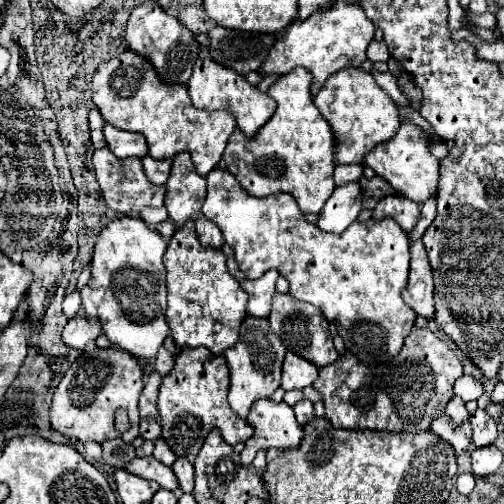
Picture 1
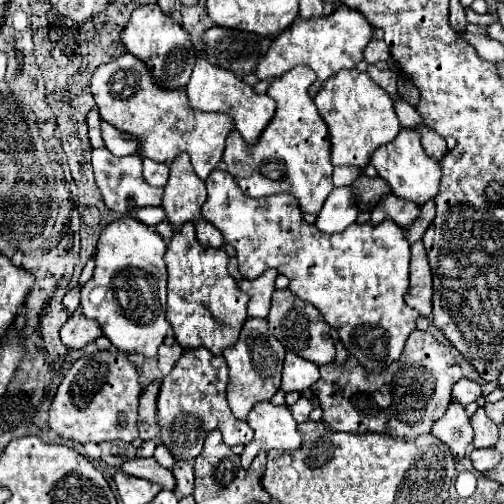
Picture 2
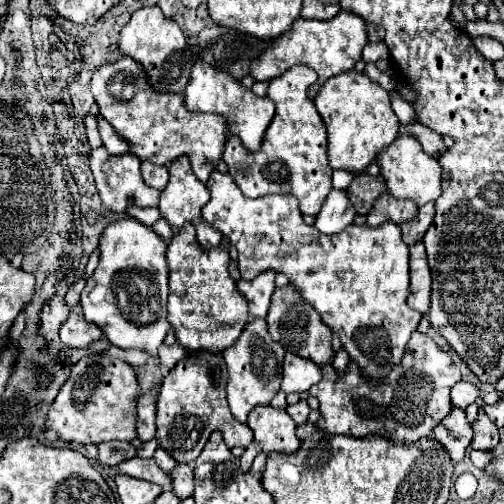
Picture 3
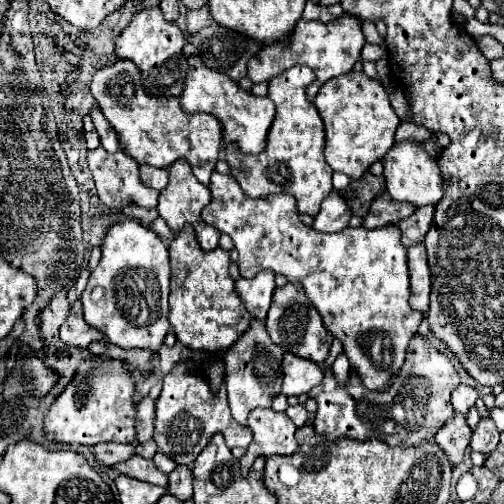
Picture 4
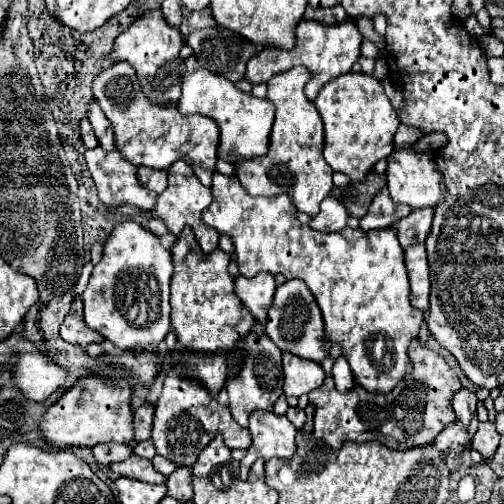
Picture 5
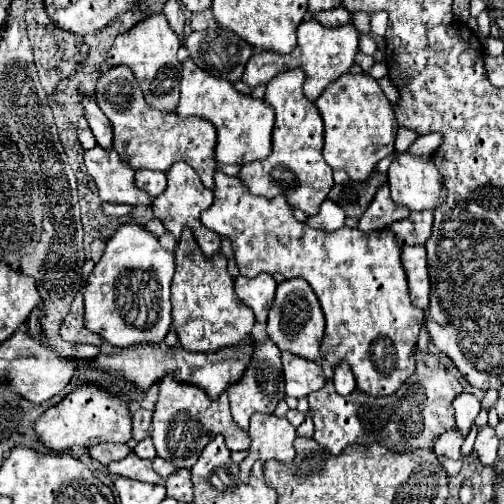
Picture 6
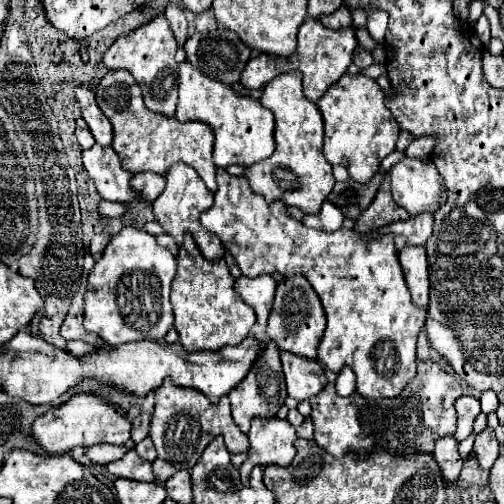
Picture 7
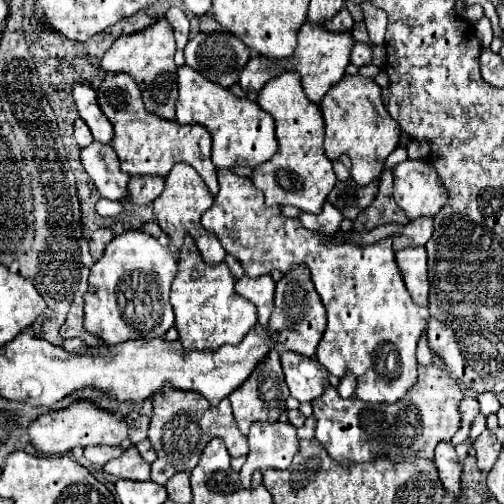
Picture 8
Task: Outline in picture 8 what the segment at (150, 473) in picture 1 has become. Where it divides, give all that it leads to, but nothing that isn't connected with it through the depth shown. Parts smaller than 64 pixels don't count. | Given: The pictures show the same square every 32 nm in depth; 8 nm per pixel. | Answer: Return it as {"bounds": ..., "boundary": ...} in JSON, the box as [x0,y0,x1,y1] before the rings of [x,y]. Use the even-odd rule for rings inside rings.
{"bounds":[104,446,150,480],"boundary":[[[134,446],[124,450],[120,458],[106,462],[104,472],[126,480],[150,480],[150,464],[142,460],[140,452]]]}

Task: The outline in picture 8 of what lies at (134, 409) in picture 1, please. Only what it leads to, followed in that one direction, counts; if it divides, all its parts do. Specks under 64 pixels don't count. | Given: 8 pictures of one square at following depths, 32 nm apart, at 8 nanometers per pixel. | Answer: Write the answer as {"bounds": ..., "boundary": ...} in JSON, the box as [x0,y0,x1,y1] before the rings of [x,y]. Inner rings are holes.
{"bounds":[26,400,128,456],"boundary":[[[86,400],[84,402],[72,402],[72,406],[68,406],[66,410],[42,414],[40,418],[36,418],[28,426],[26,432],[28,432],[30,444],[40,454],[46,454],[46,456],[64,456],[76,446],[80,446],[80,448],[86,448],[92,444],[118,446],[124,438],[128,438],[128,426],[122,420],[96,408],[92,402],[86,402]]]}

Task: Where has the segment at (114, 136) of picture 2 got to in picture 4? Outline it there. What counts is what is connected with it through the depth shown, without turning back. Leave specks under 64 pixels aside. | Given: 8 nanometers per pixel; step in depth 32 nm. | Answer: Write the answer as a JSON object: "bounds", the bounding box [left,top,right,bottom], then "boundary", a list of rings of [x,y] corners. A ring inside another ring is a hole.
{"bounds":[90,104,120,152],"boundary":[[[94,104],[94,110],[90,112],[90,118],[94,122],[94,128],[96,128],[98,136],[100,136],[100,146],[106,152],[118,152],[120,150],[120,144],[118,144],[118,138],[116,138],[116,132],[108,124],[108,120],[104,118],[104,114],[98,110],[98,104]]]}

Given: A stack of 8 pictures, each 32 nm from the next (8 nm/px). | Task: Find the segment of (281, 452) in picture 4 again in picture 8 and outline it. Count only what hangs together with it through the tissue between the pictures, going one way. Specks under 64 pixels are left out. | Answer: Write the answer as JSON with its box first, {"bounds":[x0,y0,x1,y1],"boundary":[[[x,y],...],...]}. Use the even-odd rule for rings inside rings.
{"bounds":[240,422,298,488],"boundary":[[[256,422],[248,434],[250,454],[240,470],[240,480],[244,488],[250,488],[250,478],[254,470],[284,470],[290,466],[292,458],[298,454],[298,436],[292,424],[264,424]]]}

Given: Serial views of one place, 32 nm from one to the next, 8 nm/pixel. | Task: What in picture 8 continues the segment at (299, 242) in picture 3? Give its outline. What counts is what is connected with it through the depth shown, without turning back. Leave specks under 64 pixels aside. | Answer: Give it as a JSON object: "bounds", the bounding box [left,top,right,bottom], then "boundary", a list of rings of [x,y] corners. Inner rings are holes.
{"bounds":[202,170,430,402],"boundary":[[[218,170],[220,192],[214,198],[214,204],[204,212],[202,226],[218,236],[224,250],[236,256],[246,276],[254,278],[260,274],[270,274],[272,270],[280,270],[282,274],[290,272],[296,264],[306,264],[312,272],[312,282],[326,306],[328,326],[318,344],[316,360],[336,378],[344,372],[352,372],[356,376],[356,396],[366,402],[396,402],[404,398],[404,392],[412,388],[416,382],[416,346],[420,336],[426,332],[430,312],[412,302],[402,274],[398,270],[392,240],[386,238],[372,246],[356,246],[352,242],[330,244],[328,236],[306,230],[298,218],[284,218],[280,208],[268,208],[264,204],[264,194],[254,188],[250,178],[236,176],[230,170]]]}

